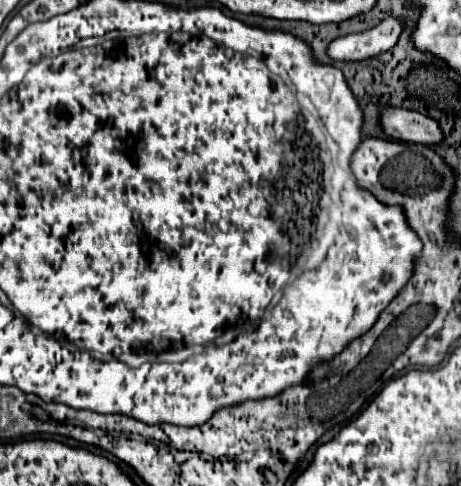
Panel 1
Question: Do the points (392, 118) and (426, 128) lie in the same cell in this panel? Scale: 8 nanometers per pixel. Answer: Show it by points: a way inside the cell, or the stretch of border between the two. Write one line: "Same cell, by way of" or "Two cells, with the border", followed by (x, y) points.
Same cell, by way of (409, 127)

